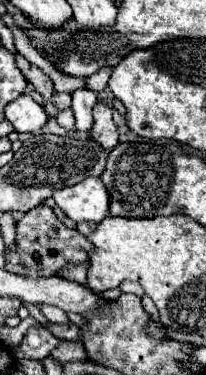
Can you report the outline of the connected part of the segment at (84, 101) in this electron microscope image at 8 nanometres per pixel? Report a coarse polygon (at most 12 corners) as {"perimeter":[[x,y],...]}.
{"perimeter":[[88,89],[72,95],[76,131],[92,129],[96,95]]}

